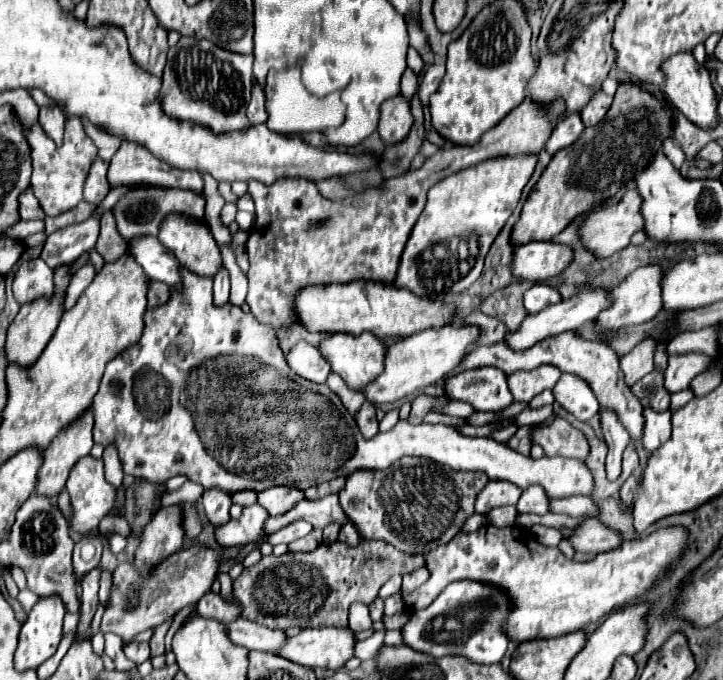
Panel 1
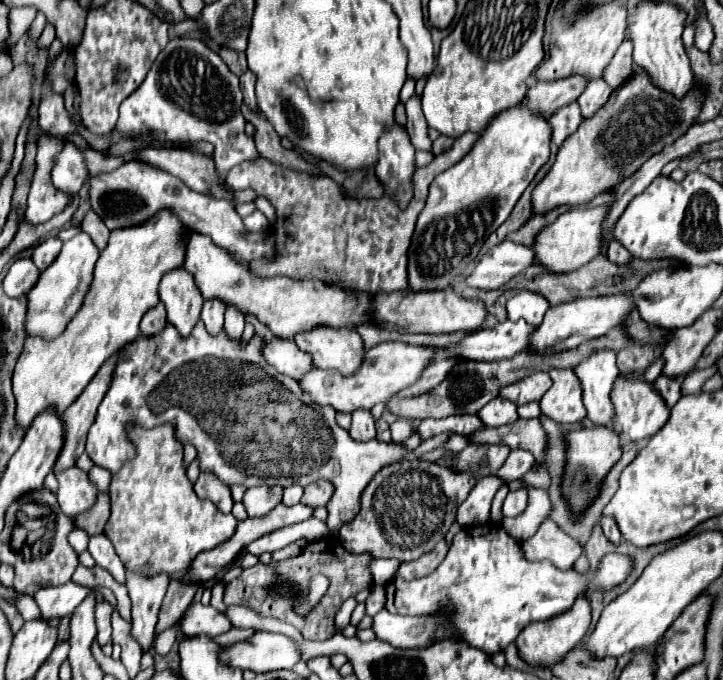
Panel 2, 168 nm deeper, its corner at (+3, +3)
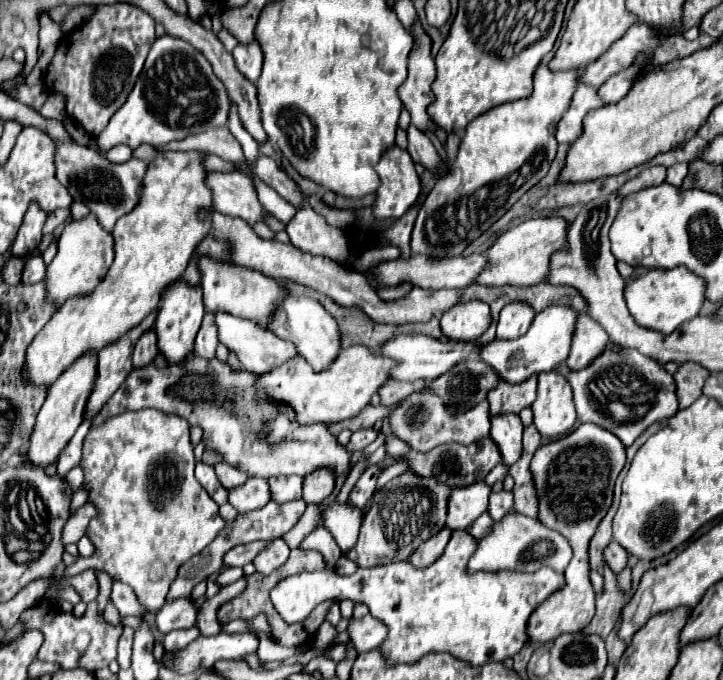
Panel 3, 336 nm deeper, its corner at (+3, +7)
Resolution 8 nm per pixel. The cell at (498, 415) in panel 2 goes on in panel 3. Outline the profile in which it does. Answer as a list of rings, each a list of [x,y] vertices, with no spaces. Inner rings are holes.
[[[502,414],[492,418],[490,438],[496,442],[504,466],[518,462],[522,456],[522,422],[516,414]]]

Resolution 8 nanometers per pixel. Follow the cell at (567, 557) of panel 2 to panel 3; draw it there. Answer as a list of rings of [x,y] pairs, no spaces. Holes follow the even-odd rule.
[[[508,512],[500,522],[494,522],[490,532],[478,540],[478,546],[468,560],[468,572],[480,572],[480,570],[516,570],[516,572],[536,572],[542,566],[548,566],[556,572],[564,572],[568,562],[572,560],[572,548],[568,540],[554,530],[548,530],[546,526],[540,526],[536,518],[528,518],[518,512]]]

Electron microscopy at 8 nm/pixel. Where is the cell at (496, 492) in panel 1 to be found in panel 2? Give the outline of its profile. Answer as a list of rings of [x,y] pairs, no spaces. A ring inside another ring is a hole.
[[[498,476],[492,478],[480,478],[476,482],[476,486],[472,488],[472,492],[468,494],[466,502],[460,504],[458,508],[458,516],[456,520],[468,528],[468,526],[478,526],[478,524],[486,524],[488,516],[490,516],[490,504],[494,494],[504,486],[504,480]]]

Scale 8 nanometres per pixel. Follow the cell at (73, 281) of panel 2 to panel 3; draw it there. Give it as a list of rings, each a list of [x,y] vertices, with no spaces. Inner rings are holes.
[[[92,212],[82,220],[70,220],[58,238],[58,254],[46,270],[48,296],[62,304],[68,298],[90,292],[96,286],[96,282],[100,282],[100,278],[108,272],[112,258],[114,258],[114,238],[100,226],[98,218]]]

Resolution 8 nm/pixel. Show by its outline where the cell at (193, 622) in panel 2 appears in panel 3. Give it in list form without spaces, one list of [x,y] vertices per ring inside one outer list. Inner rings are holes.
[[[176,598],[176,600],[166,600],[162,610],[156,612],[154,624],[158,632],[168,634],[172,630],[180,628],[192,628],[196,624],[198,608],[192,606],[190,598]]]

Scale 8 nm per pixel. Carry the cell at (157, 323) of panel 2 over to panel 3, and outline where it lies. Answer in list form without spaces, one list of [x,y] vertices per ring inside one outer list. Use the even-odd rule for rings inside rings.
[[[150,330],[150,332],[146,332],[146,334],[138,340],[138,344],[136,344],[136,348],[134,348],[134,356],[132,356],[132,366],[134,366],[134,368],[144,368],[144,366],[148,366],[148,364],[156,358],[156,354],[158,354],[156,334]]]

